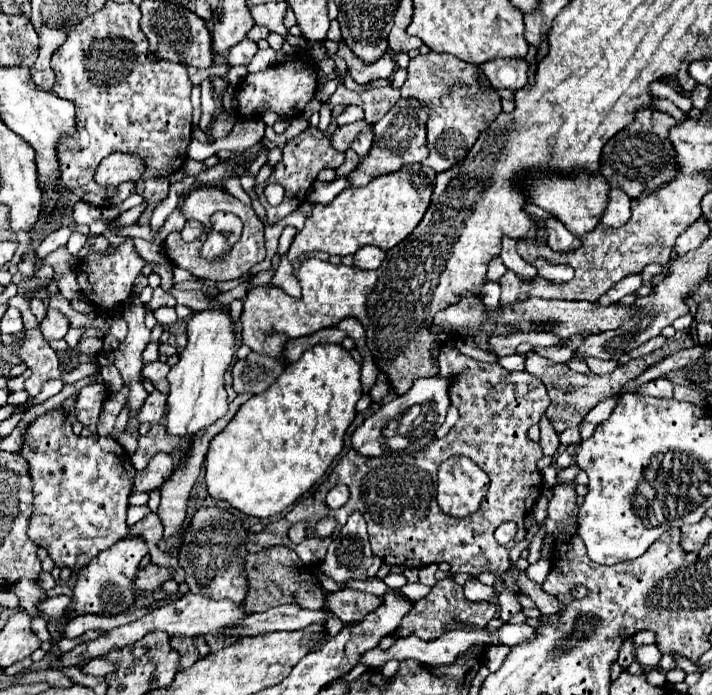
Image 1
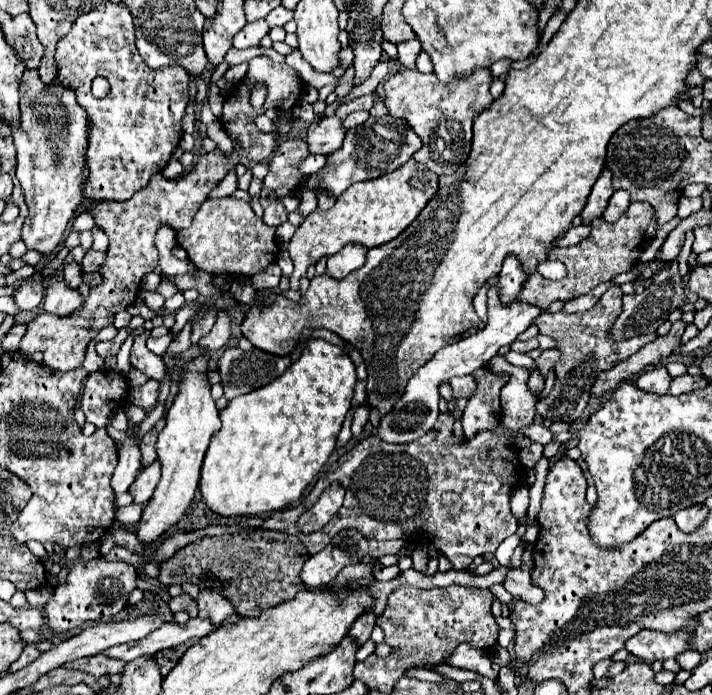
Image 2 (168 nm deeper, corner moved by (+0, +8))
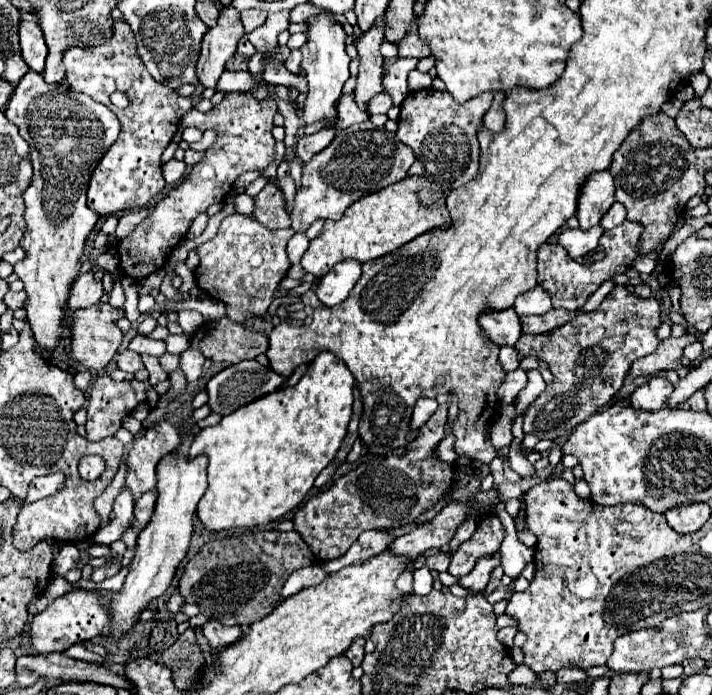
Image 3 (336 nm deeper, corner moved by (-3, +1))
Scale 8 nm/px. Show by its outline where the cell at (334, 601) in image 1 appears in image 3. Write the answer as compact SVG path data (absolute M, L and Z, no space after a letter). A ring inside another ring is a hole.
M355 639L355 643L351 643L351 647L345 651L345 655L349 657L349 661L355 665L355 667L359 667L361 665L361 661L363 661L363 655L365 655L365 641L367 639Z

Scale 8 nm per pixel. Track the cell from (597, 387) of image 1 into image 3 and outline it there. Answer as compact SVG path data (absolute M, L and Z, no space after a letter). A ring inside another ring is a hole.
M681 335L679 339L669 337L665 341L659 343L659 347L655 349L655 353L637 359L631 369L629 375L633 377L641 377L641 375L655 375L667 369L677 369L681 363L681 355L683 355L683 347L691 345L695 341L695 335Z

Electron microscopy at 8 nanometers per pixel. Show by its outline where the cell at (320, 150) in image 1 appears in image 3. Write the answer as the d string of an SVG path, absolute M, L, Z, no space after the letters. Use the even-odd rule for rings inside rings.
M273 179L267 181L267 185L259 195L255 195L253 217L269 229L291 227L289 213L285 211L285 205L283 205L283 191L275 185Z

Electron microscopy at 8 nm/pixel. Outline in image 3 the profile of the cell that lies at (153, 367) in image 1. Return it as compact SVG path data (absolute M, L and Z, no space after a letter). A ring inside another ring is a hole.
M127 349L127 351L123 351L123 353L117 357L117 367L119 367L121 371L127 371L127 373L137 373L137 371L143 369L145 365L143 365L143 359L141 359L139 353Z

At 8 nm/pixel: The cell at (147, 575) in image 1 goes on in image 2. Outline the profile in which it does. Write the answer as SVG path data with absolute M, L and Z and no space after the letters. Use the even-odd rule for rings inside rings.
M252 530L242 534L204 536L178 550L170 560L160 566L158 582L164 586L192 582L200 588L218 590L228 598L238 616L256 618L262 610L272 608L296 596L300 588L300 570L308 560L304 542L276 530Z

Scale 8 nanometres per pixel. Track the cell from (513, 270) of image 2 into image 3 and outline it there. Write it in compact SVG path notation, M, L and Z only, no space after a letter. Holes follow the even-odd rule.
M503 309L503 311L483 311L479 315L479 325L489 335L489 339L495 345L515 345L521 335L521 321L515 315L515 309Z

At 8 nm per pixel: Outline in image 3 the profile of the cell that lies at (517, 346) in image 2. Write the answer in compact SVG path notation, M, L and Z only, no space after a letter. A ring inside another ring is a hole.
M537 370L526 371L528 381L527 385L519 392L517 396L516 414L513 419L520 415L521 412L527 409L527 407L545 390L546 383Z

